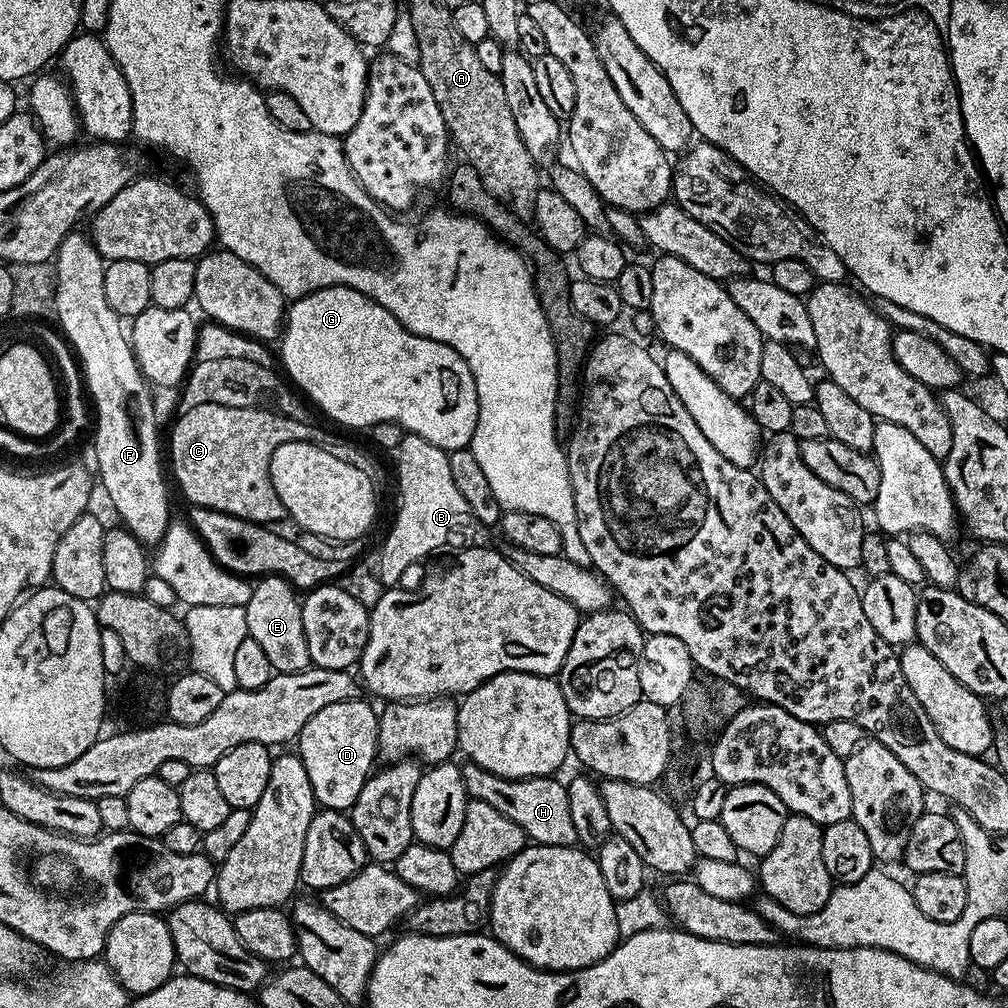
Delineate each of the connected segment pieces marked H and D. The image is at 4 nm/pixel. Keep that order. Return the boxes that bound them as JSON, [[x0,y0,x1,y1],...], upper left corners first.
[[460,762,576,847],[298,698,380,809]]

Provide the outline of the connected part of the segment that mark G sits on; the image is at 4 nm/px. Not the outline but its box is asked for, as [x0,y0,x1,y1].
[278,284,478,453]

